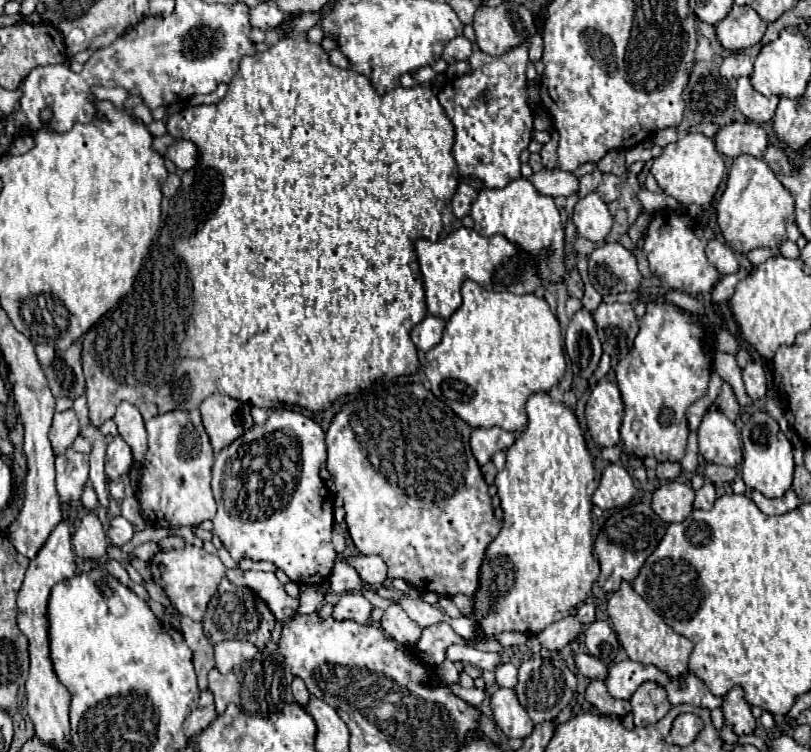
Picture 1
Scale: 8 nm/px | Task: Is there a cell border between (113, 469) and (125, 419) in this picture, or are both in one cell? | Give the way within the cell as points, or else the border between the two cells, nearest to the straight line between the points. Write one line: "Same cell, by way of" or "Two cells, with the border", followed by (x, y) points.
Two cells, with the border (118, 435), (122, 436), (122, 438), (124, 438), (124, 440), (126, 440), (126, 442), (130, 445), (133, 454), (133, 461), (135, 464)

